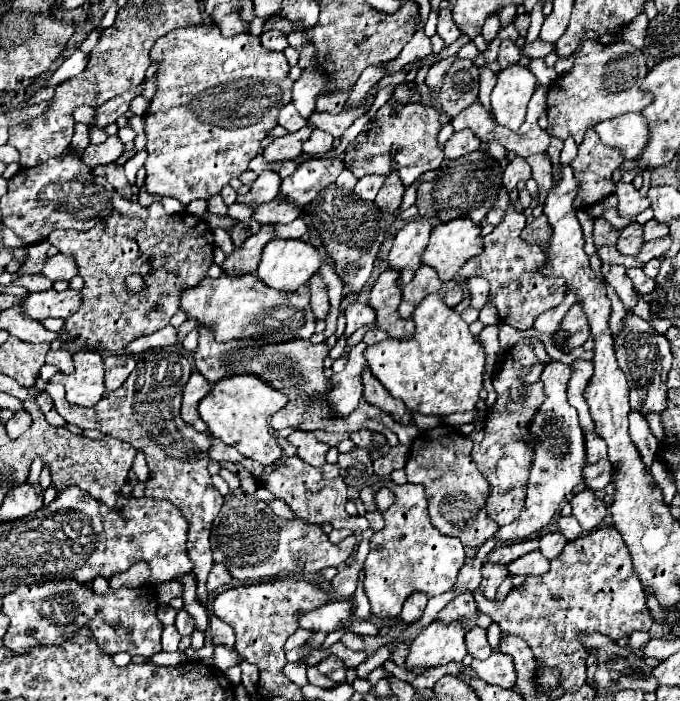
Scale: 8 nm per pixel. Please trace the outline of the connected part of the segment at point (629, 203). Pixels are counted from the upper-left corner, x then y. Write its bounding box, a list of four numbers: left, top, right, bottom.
[615,182,651,218]

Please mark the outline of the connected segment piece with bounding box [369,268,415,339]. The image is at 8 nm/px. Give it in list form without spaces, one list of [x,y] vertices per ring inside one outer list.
[[[389,268],[385,270],[369,296],[369,304],[377,312],[377,328],[385,330],[391,338],[410,339],[415,331],[412,319],[403,319],[397,312],[397,306],[401,302],[401,288],[397,288],[399,270]]]

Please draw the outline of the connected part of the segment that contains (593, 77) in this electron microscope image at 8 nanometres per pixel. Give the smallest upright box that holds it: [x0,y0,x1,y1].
[547,40,653,144]

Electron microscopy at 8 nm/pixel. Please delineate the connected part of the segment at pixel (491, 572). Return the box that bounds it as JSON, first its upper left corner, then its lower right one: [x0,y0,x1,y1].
[479,562,509,600]

